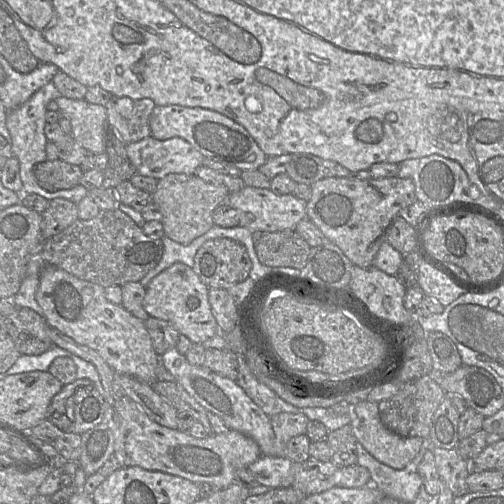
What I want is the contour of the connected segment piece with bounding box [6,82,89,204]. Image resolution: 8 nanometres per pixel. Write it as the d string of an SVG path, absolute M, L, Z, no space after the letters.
M48 83L37 90L25 103L8 111L6 126L12 140L12 157L16 157L20 165L20 178L25 194L38 194L45 199L52 201L56 198L64 198L77 204L82 198L88 195L89 191L81 185L76 185L65 190L47 191L37 183L34 176L34 168L37 164L47 160L46 145L48 140L45 136L47 105L61 96L53 83Z

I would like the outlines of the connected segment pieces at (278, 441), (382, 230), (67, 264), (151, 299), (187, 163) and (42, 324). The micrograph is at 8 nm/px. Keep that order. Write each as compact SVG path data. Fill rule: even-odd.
M282 412L270 416L274 431L274 443L269 456L284 456L288 441L295 436L306 434L309 419L303 413Z
M323 178L311 185L311 198L307 201L306 215L335 244L347 258L356 266L368 268L381 246L386 241L386 230L399 215L401 209L417 201L414 182L409 178L370 178L366 180L351 180L349 178Z
M119 209L113 210L100 210L99 214L88 220L76 220L69 227L61 231L55 236L43 241L43 251L42 258L46 261L47 265L51 265L54 267L58 267L69 274L77 277L78 279L95 283L103 288L108 288L110 286L123 286L127 282L140 282L140 280L150 271L152 270L161 260L164 252L164 246L161 239L152 239L149 236L145 235L142 229L136 225L136 223L124 212Z
M177 262L149 283L144 297L144 308L149 317L170 323L193 344L202 344L219 333L219 326L209 303L209 289L191 267Z
M151 135L126 144L126 153L137 174L158 181L168 174L195 175L205 157L179 137L158 140Z
M20 307L4 318L7 335L21 355L40 355L55 346L49 337L51 327L44 315Z

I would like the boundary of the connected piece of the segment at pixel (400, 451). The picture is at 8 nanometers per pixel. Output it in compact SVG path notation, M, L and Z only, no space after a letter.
M376 402L357 403L350 426L357 441L376 460L397 470L405 468L424 443L424 438L403 437L385 427Z

